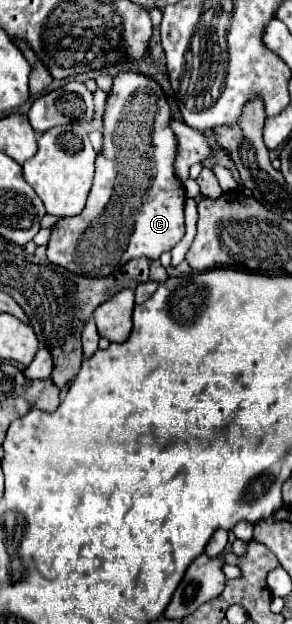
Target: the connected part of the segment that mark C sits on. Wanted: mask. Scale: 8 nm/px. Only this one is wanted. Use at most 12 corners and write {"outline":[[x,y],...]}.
{"outline":[[113,79],[103,153],[51,263],[105,277],[183,237],[161,87]]}

